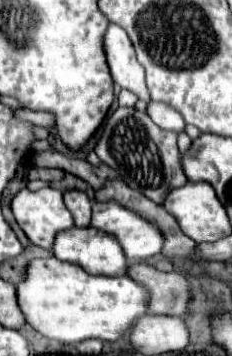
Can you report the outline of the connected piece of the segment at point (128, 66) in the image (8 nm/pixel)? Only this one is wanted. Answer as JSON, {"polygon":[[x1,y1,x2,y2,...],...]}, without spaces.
{"polygon":[[111,23,103,37,103,51,113,81,119,87,135,93,141,101,149,101,149,93,145,87,145,71,135,59,133,43,129,41,125,29]]}

